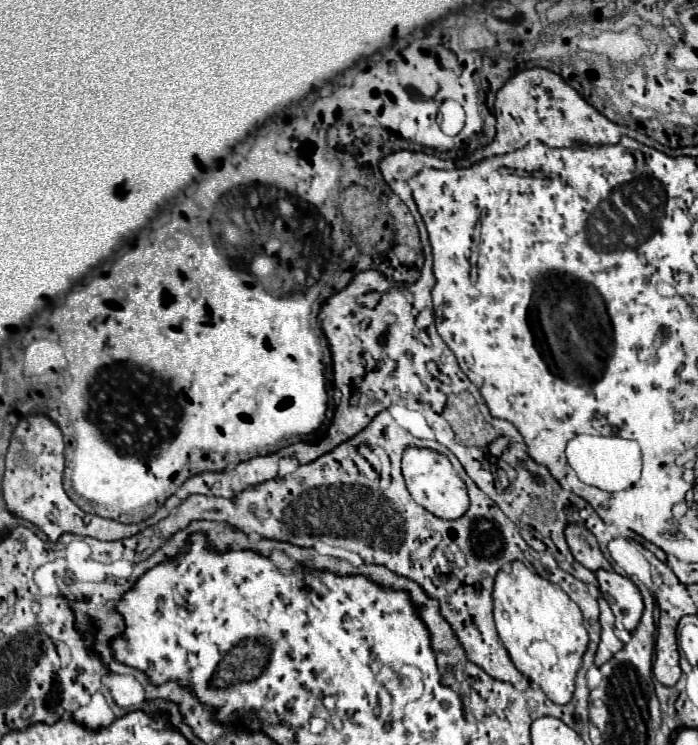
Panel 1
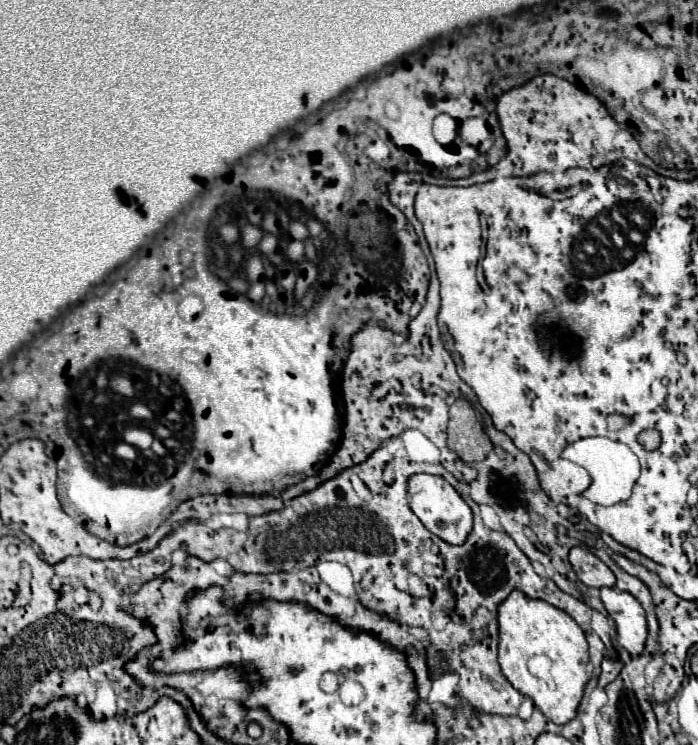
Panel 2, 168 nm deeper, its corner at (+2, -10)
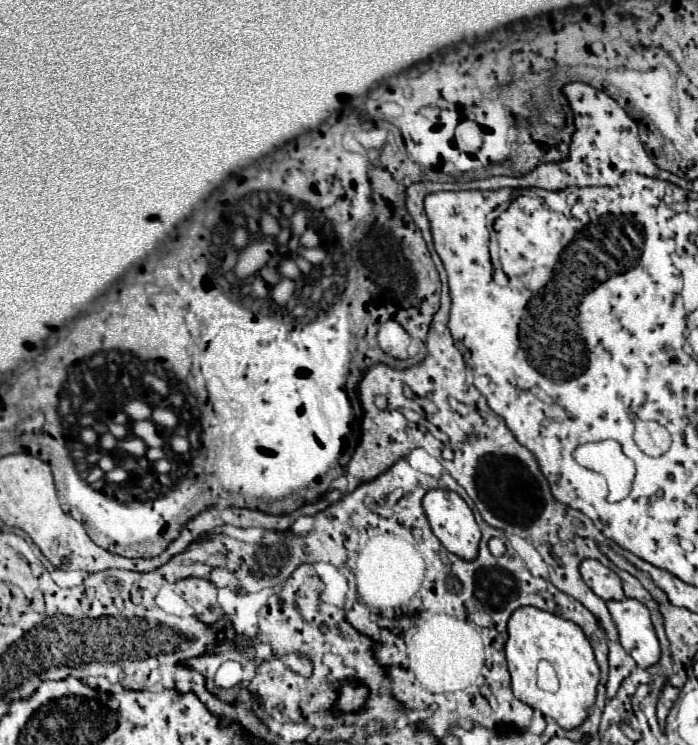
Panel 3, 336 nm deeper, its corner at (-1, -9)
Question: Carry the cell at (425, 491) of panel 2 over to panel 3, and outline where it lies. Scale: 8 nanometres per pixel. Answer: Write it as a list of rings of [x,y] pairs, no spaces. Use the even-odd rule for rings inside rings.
[[[433,489],[423,497],[423,509],[427,513],[427,519],[431,523],[433,533],[437,535],[437,539],[441,541],[441,545],[449,553],[453,553],[453,555],[457,555],[465,561],[473,561],[477,557],[481,531],[479,531],[479,525],[475,523],[473,511],[469,509],[469,505],[457,493],[445,491],[445,489]]]

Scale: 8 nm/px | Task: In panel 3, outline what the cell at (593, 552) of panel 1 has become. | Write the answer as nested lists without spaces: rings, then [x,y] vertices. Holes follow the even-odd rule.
[[[585,559],[581,563],[581,575],[583,575],[583,581],[591,587],[591,591],[603,601],[621,601],[625,597],[619,575],[609,567],[601,565],[599,561]]]

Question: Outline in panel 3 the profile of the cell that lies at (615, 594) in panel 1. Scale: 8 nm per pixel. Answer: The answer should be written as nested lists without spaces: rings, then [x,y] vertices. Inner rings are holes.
[[[635,599],[607,601],[607,609],[619,633],[623,649],[635,659],[641,669],[655,665],[661,657],[661,647],[651,625],[649,609]]]

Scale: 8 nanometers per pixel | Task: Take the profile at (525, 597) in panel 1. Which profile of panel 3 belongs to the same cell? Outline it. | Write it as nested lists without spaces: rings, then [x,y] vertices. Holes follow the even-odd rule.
[[[519,607],[511,615],[507,629],[509,639],[505,645],[505,655],[513,679],[515,697],[533,709],[539,709],[545,717],[553,719],[563,729],[579,727],[587,719],[589,707],[595,703],[595,691],[601,677],[591,643],[587,641],[581,627],[573,621],[561,619],[535,607]],[[543,659],[555,665],[559,677],[559,689],[555,693],[547,693],[537,687],[537,663]]]

